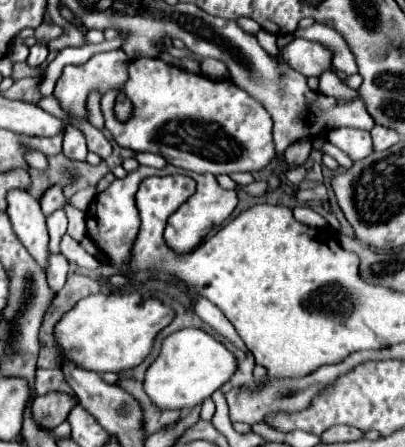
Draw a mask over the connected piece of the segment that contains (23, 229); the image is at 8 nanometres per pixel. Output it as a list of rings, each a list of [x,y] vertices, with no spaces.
[[[8,189],[6,193],[8,217],[12,221],[14,233],[24,243],[24,247],[40,261],[40,265],[48,265],[48,229],[46,217],[40,211],[38,201],[24,189]]]

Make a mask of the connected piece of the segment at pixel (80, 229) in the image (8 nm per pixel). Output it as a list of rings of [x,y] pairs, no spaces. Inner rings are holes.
[[[66,205],[64,210],[68,218],[67,233],[74,240],[81,242],[87,235],[86,214],[71,205]]]

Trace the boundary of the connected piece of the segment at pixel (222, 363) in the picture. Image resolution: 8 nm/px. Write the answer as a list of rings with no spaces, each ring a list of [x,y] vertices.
[[[182,329],[162,341],[160,355],[150,363],[144,375],[144,391],[152,403],[162,409],[192,409],[222,387],[236,371],[234,355],[202,329]]]

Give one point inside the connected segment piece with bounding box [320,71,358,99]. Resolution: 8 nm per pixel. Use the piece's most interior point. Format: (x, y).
(329, 84)

